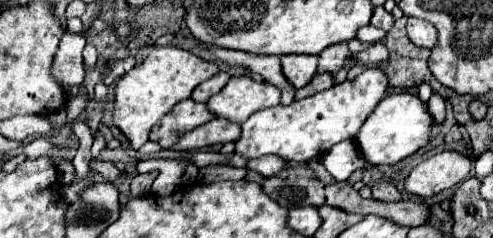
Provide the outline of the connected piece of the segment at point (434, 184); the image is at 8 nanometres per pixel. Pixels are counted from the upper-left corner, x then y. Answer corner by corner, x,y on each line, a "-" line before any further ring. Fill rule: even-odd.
443,151
411,169
405,179
405,191
419,197
433,197
461,183
471,171
471,159
457,151

